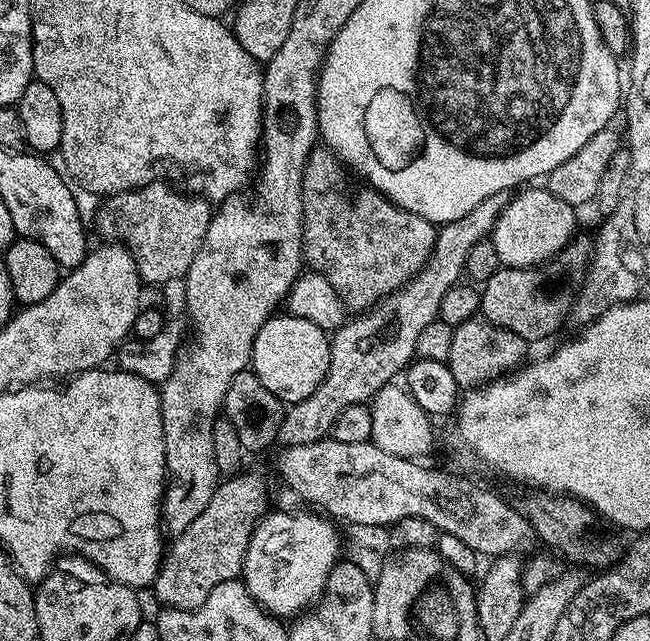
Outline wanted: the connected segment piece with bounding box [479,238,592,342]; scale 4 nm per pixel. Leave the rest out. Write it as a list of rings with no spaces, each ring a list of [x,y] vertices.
[[[573,239],[559,256],[535,268],[500,267],[489,280],[483,281],[480,293],[480,309],[484,319],[502,326],[523,340],[544,340],[560,328],[564,319],[569,319],[576,303],[588,262],[592,259],[592,244]]]

